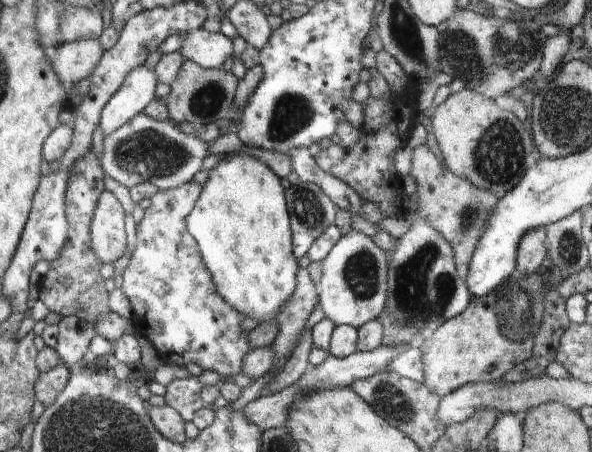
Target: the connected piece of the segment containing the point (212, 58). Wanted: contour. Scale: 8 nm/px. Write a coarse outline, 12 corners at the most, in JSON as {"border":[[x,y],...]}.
{"border":[[200,28],[179,49],[184,60],[219,69],[232,57],[232,39]]}

